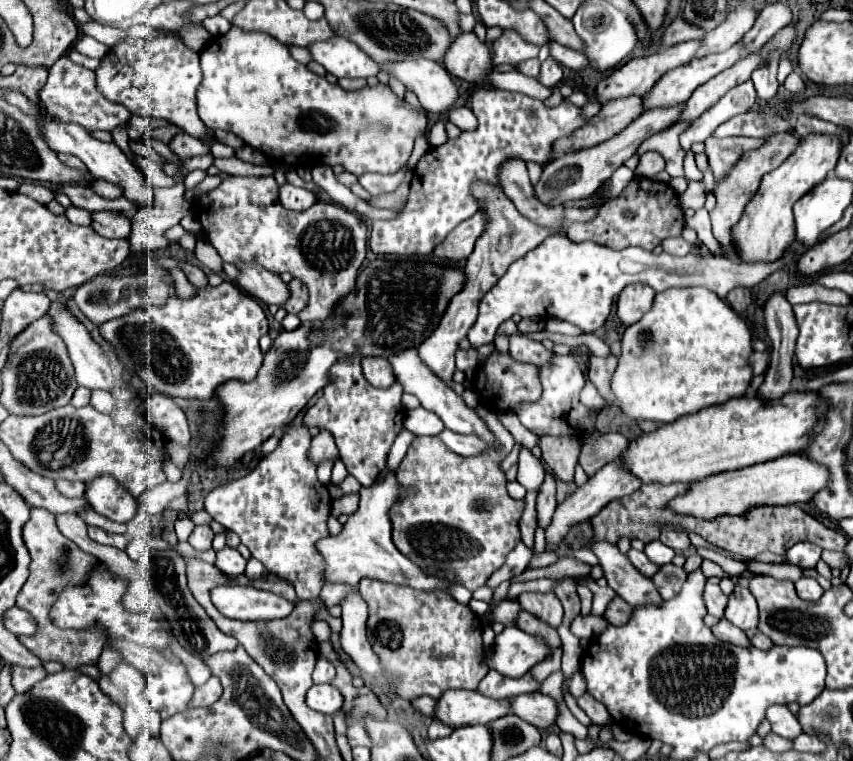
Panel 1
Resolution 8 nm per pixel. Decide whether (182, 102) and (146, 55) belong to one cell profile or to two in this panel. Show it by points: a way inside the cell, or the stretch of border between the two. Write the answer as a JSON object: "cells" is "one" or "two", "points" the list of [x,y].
{"cells":"one","points":[[175,98],[146,70]]}

